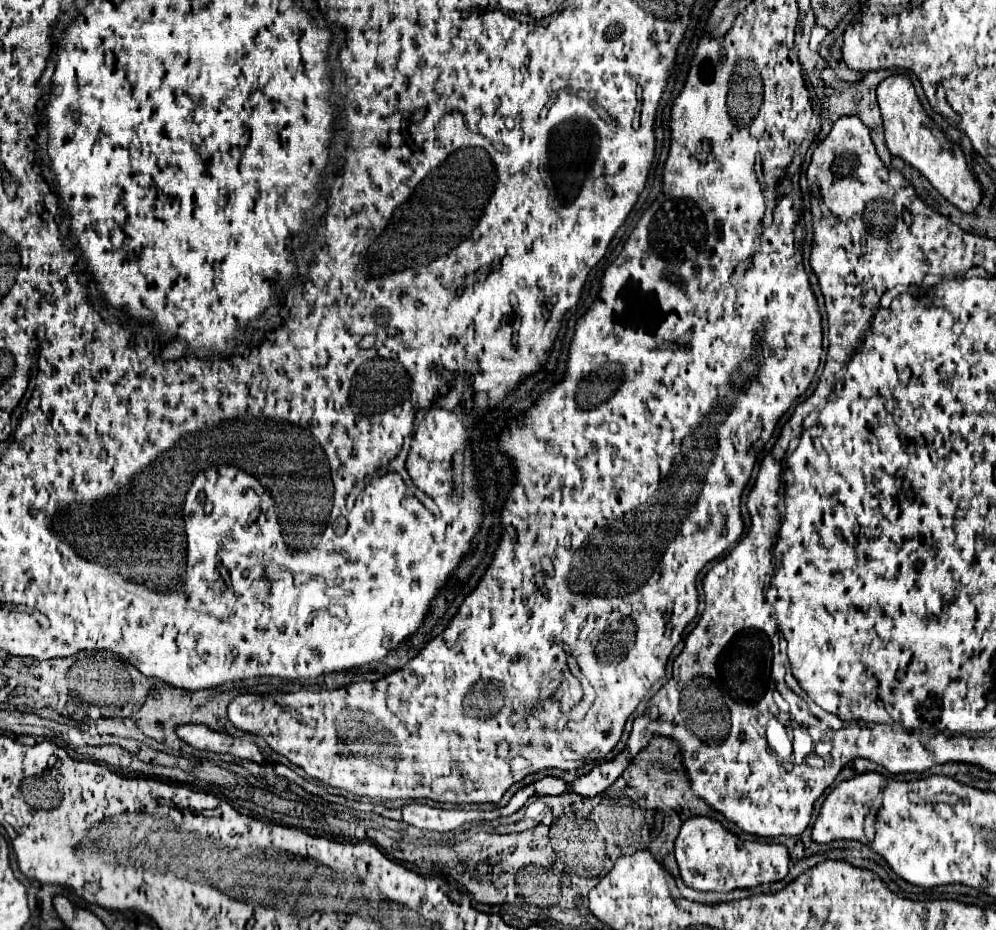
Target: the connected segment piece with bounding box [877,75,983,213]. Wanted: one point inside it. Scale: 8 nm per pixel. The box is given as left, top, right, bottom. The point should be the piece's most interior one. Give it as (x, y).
(909, 132)

